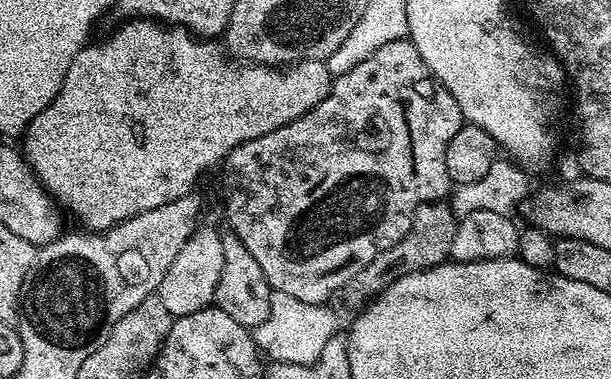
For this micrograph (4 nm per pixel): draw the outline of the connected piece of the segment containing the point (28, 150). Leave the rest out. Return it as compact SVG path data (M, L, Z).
M130 17L107 37L103 43L97 41L82 47L76 53L76 61L68 65L68 73L64 77L64 85L60 93L52 100L42 112L27 125L21 136L20 150L27 165L34 170L36 178L42 182L50 198L58 204L59 208L71 211L85 230L90 233L109 231L115 223L122 223L126 219L136 217L140 213L148 213L160 205L174 203L180 197L191 194L198 183L198 178L205 171L221 164L232 149L239 147L244 141L252 141L256 137L264 137L264 133L272 133L292 121L296 121L304 113L308 113L324 97L328 97L332 76L327 64L321 59L301 59L299 63L289 64L285 69L278 65L239 65L228 58L223 44L218 41L207 41L187 31L185 27L167 25L152 19Z

